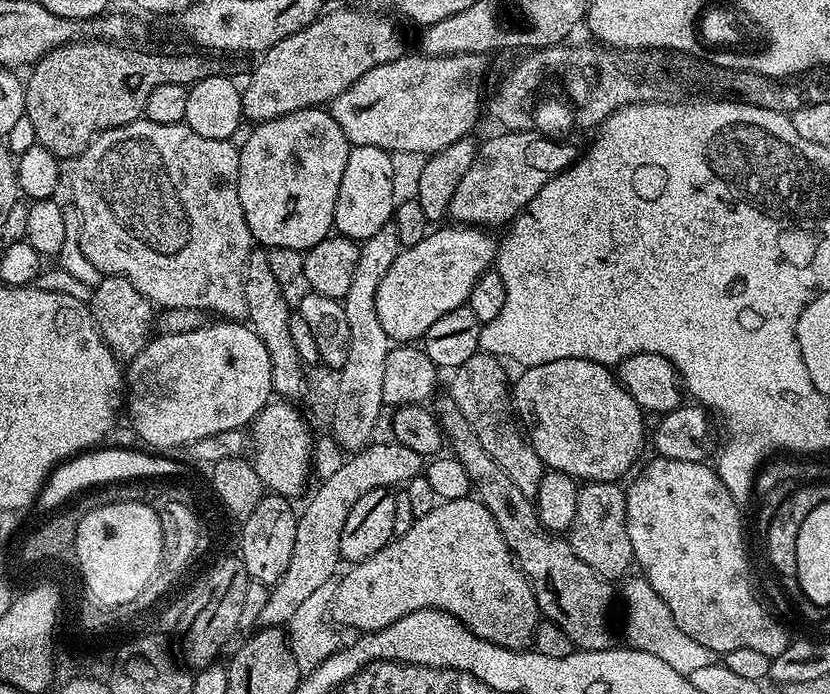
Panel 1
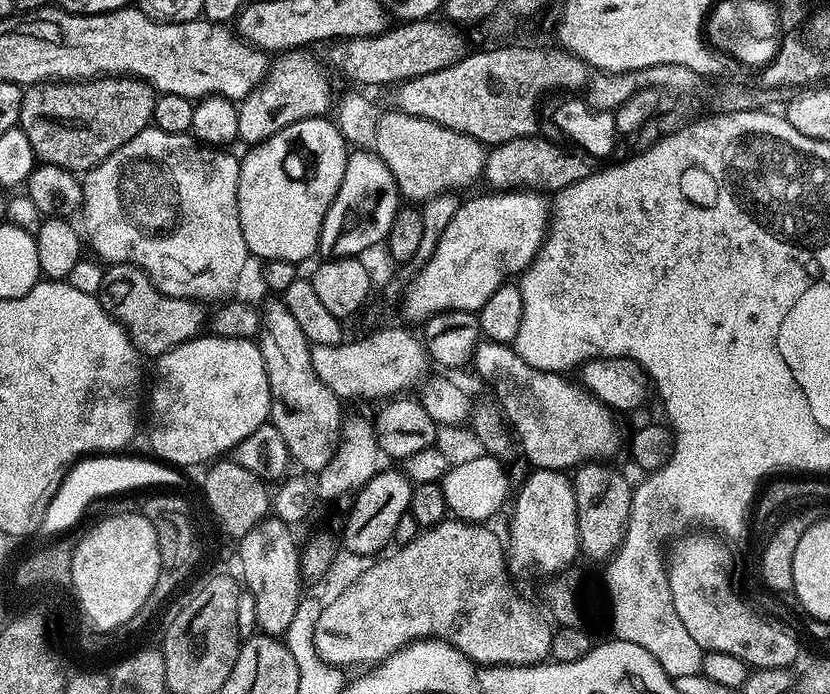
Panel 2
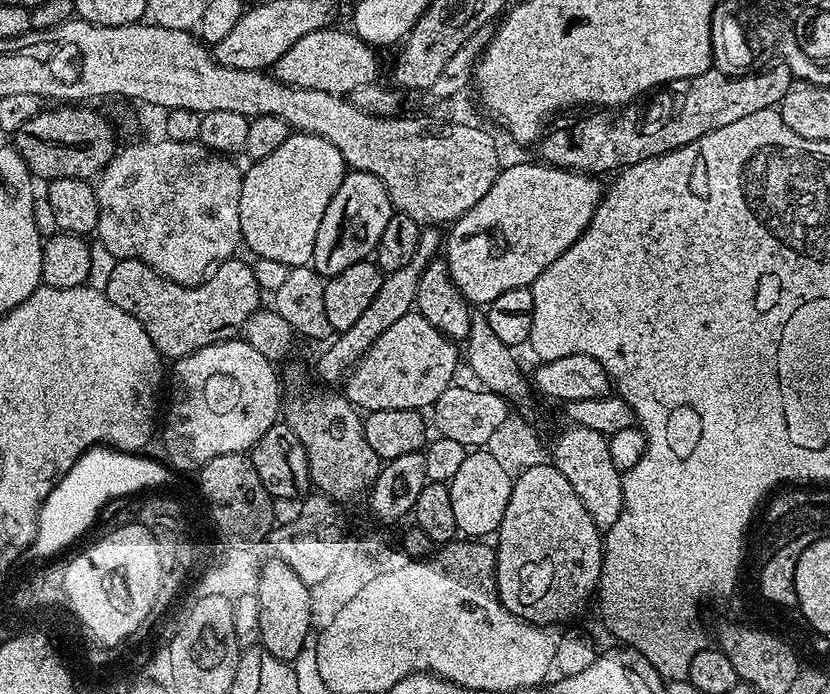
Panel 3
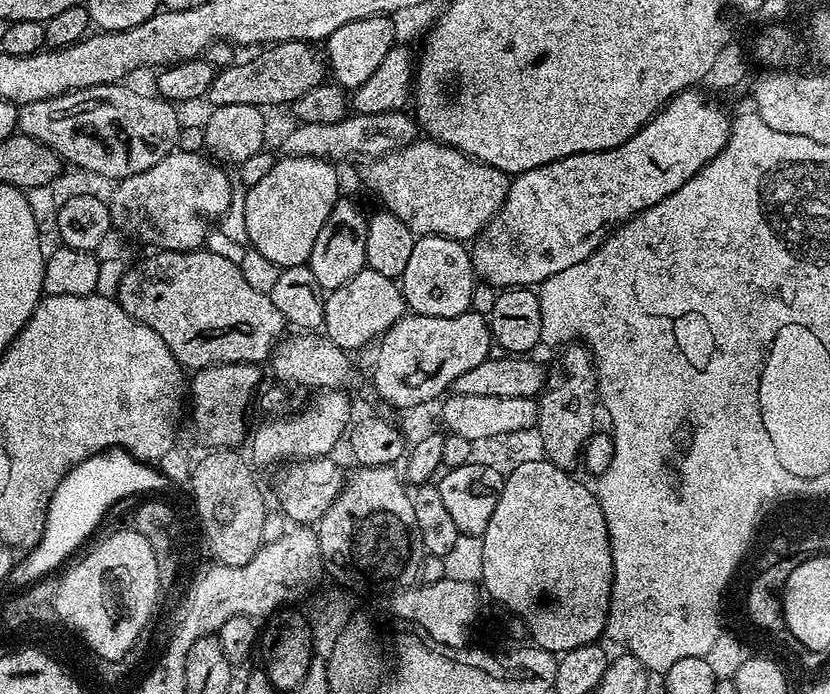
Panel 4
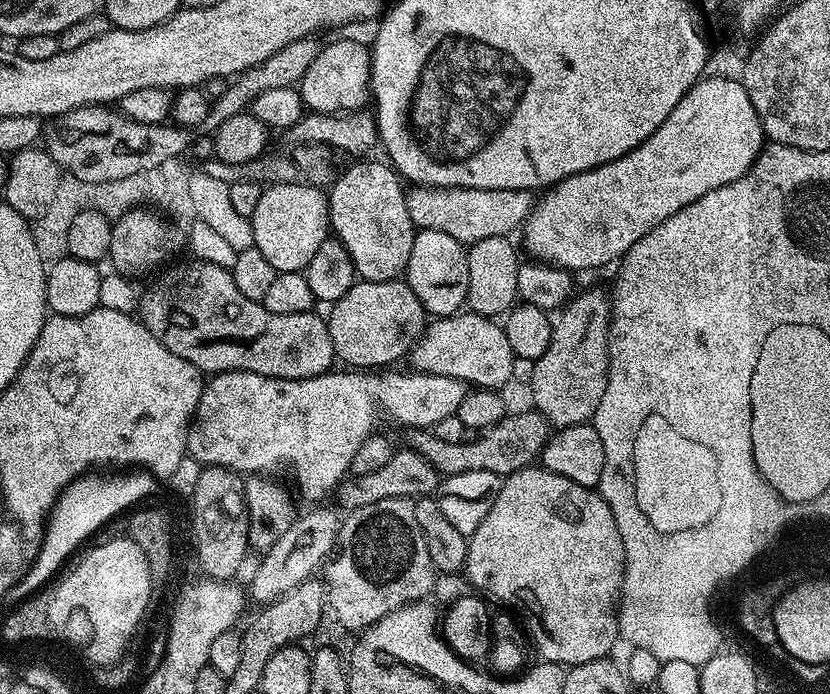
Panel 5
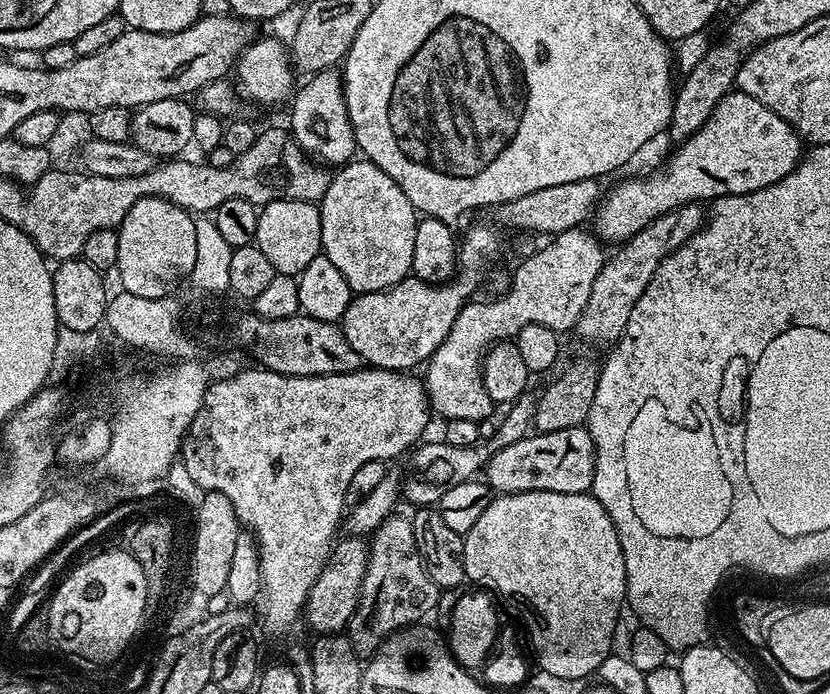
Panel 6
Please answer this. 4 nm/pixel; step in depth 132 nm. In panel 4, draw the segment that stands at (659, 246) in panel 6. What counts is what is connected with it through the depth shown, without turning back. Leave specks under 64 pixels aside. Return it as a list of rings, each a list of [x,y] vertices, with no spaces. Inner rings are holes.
[[[573,342],[567,345],[563,352],[564,357],[561,358],[560,364],[564,367],[564,377],[553,388],[551,385],[538,400],[538,433],[540,432],[540,444],[544,447],[543,455],[559,468],[572,470],[575,469],[575,464],[577,467],[581,463],[584,444],[597,427],[598,385],[596,365],[591,352],[583,343]]]

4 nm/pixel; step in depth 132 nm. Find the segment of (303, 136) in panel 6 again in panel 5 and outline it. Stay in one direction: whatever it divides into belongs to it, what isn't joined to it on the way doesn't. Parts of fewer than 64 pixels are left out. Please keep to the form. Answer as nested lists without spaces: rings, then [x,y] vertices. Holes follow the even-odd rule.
[[[336,40],[333,44],[324,44],[320,53],[310,62],[310,70],[301,78],[298,91],[305,105],[316,114],[352,114],[355,108],[370,96],[372,82],[372,54],[367,43],[360,40]]]

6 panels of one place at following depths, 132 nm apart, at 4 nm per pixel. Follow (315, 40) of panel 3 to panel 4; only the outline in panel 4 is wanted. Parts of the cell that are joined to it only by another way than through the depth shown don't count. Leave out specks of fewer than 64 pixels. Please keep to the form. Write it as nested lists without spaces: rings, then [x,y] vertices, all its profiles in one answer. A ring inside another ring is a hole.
[[[283,40],[281,44],[269,44],[257,54],[253,60],[235,62],[227,68],[217,71],[208,88],[207,101],[213,107],[222,105],[265,106],[264,104],[291,105],[292,101],[302,98],[306,90],[314,90],[314,86],[325,83],[326,56],[320,52],[315,43],[306,40]]]

